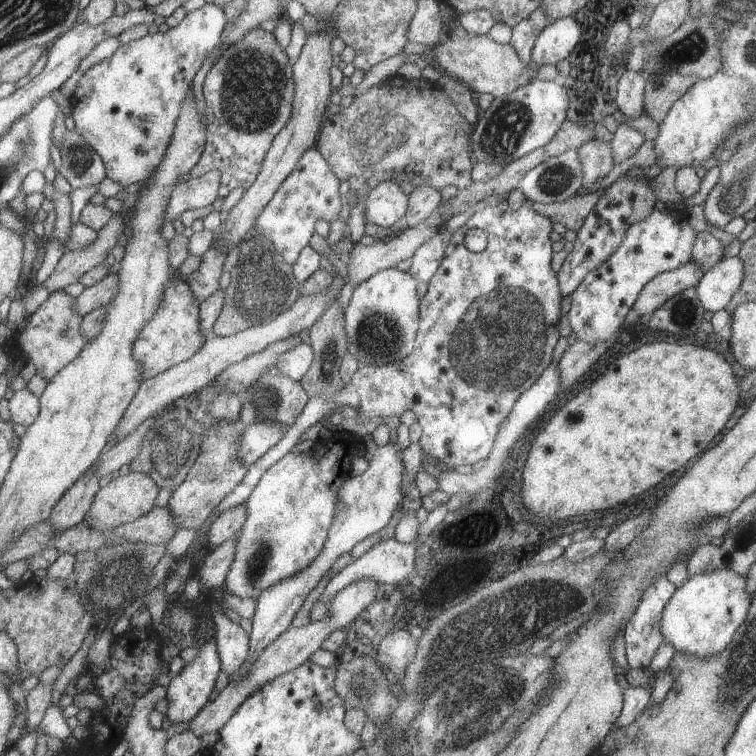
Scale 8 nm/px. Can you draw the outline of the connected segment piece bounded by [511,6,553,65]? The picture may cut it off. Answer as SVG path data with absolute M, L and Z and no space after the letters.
M540 6L528 18L511 28L513 48L518 53L518 56L520 56L520 60L526 65L532 63L531 51L538 36L544 31L547 25L553 22L545 14Z

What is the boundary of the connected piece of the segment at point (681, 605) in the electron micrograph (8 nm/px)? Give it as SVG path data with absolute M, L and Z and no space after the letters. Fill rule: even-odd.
M733 569L689 577L674 591L662 613L660 632L675 652L708 658L724 651L738 626L749 616L754 594L746 590L746 578Z

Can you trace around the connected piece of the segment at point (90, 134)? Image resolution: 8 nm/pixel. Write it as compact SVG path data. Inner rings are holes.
M205 3L202 8L198 8L198 10L188 13L178 26L166 30L164 34L159 32L156 34L148 34L141 40L130 42L124 46L120 45L118 50L116 50L110 58L106 58L103 62L100 62L100 64L92 66L92 68L82 76L82 79L76 86L76 90L74 90L74 94L70 98L72 108L71 116L74 119L74 123L76 123L75 130L90 144L90 147L93 150L96 150L100 159L104 162L107 178L109 180L120 184L121 188L126 189L128 186L136 184L136 182L144 183L148 181L149 177L157 171L158 166L161 164L161 161L169 148L173 132L177 125L177 120L181 114L181 108L184 104L184 100L188 98L188 92L190 92L193 79L200 70L206 56L209 56L216 48L218 48L218 46L220 46L220 44L222 44L221 39L228 24L229 20L225 16L222 6Z

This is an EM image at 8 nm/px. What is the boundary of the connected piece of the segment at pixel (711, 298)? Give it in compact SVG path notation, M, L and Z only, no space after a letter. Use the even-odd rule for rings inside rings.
M723 257L704 276L696 287L698 300L705 310L721 311L729 306L730 299L745 280L745 263L739 257Z

